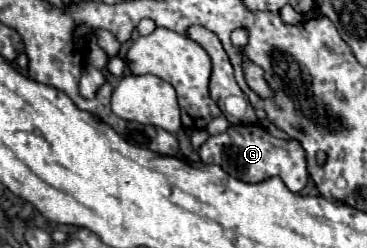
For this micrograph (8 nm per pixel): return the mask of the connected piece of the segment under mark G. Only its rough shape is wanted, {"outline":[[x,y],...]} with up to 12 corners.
{"outline":[[230,125],[200,149],[202,163],[258,183],[278,175],[298,193],[308,181],[296,139],[262,125]]}

